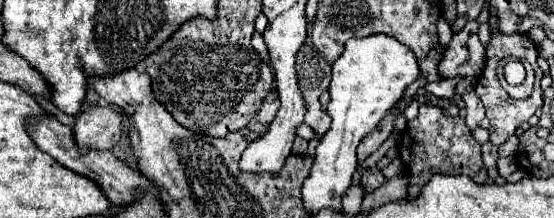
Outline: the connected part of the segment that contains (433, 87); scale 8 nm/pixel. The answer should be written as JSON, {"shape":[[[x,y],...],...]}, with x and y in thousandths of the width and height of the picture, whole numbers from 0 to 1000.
{"shape":[[[821,353],[792,376],[776,376],[767,390],[767,408],[789,445],[814,450],[819,440],[823,390],[832,362],[832,353]]]}

